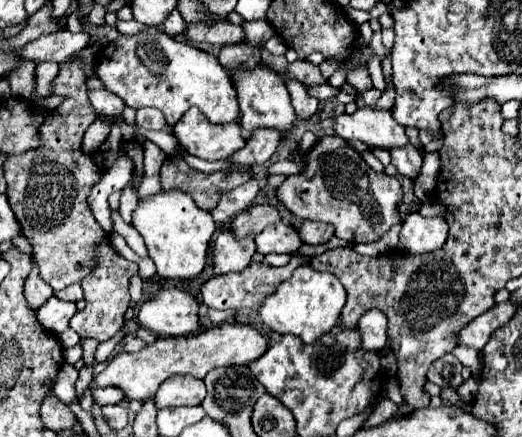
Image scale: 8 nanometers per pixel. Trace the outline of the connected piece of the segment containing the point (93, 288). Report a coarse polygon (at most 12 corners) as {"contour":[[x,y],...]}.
{"contour":[[108,240],[98,268],[82,280],[86,308],[70,328],[80,338],[110,340],[130,306],[136,262]]}

